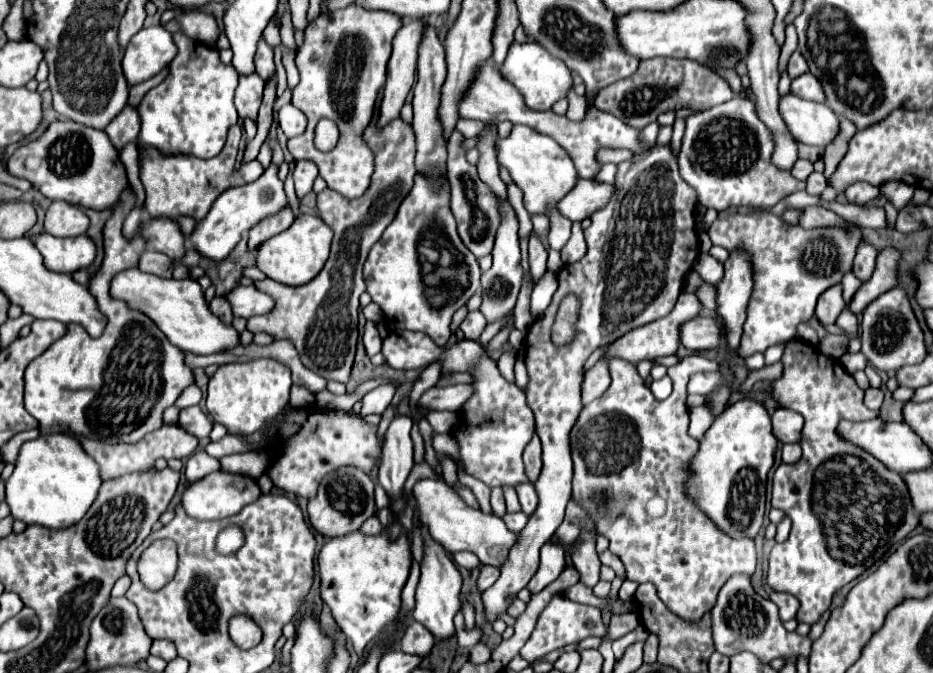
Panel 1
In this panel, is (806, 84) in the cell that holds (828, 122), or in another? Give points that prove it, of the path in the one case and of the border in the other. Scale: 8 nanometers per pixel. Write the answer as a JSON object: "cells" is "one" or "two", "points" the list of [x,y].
{"cells":"two","points":[[790,93],[792,93],[794,96],[797,96],[798,98],[801,98],[802,100],[825,103]]}

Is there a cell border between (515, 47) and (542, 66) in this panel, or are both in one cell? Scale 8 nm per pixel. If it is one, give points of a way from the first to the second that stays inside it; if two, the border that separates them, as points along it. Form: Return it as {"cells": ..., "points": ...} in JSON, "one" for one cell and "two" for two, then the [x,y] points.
{"cells":"one","points":[[529,62]]}

